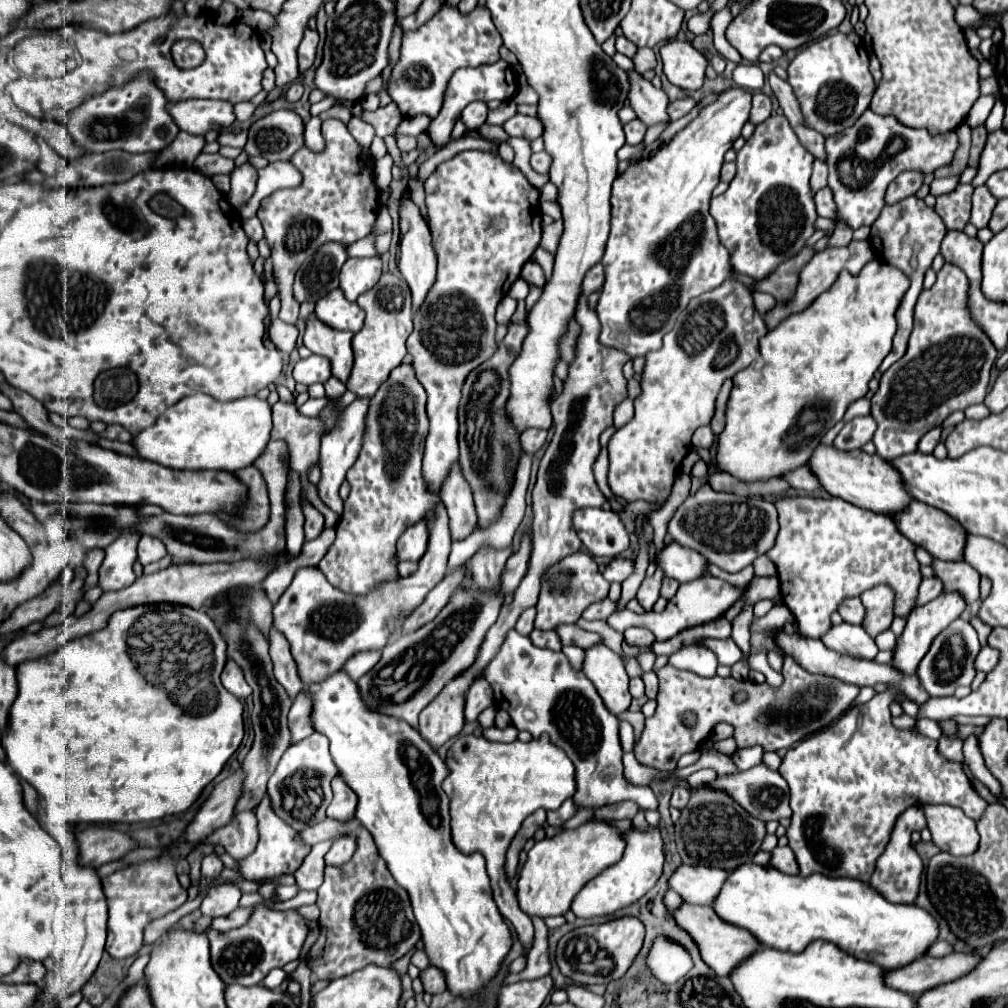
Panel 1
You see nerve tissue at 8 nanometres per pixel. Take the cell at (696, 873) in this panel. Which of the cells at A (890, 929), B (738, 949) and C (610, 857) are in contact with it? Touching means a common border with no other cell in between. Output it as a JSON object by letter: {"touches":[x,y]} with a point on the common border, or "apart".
{"A":{"touches":[720,888]},"B":{"touches":[698,904]},"C":"apart"}

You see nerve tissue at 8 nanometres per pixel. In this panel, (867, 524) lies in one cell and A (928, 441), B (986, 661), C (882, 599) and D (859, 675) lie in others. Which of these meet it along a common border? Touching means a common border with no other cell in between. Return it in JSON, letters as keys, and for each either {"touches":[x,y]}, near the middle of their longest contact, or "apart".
{"A":"apart","B":"apart","C":{"touches":[890,587]},"D":{"touches":[806,635]}}

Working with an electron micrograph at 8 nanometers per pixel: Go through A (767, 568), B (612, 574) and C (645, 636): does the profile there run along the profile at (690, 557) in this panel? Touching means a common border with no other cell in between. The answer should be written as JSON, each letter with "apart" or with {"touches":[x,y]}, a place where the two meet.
{"A":"apart","B":"apart","C":"apart"}

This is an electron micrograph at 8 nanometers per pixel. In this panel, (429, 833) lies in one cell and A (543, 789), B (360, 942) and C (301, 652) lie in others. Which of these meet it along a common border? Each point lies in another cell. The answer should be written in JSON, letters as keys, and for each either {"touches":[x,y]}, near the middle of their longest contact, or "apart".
{"A":{"touches":[473,851]},"B":{"touches":[394,878]},"C":{"touches":[323,679]}}

